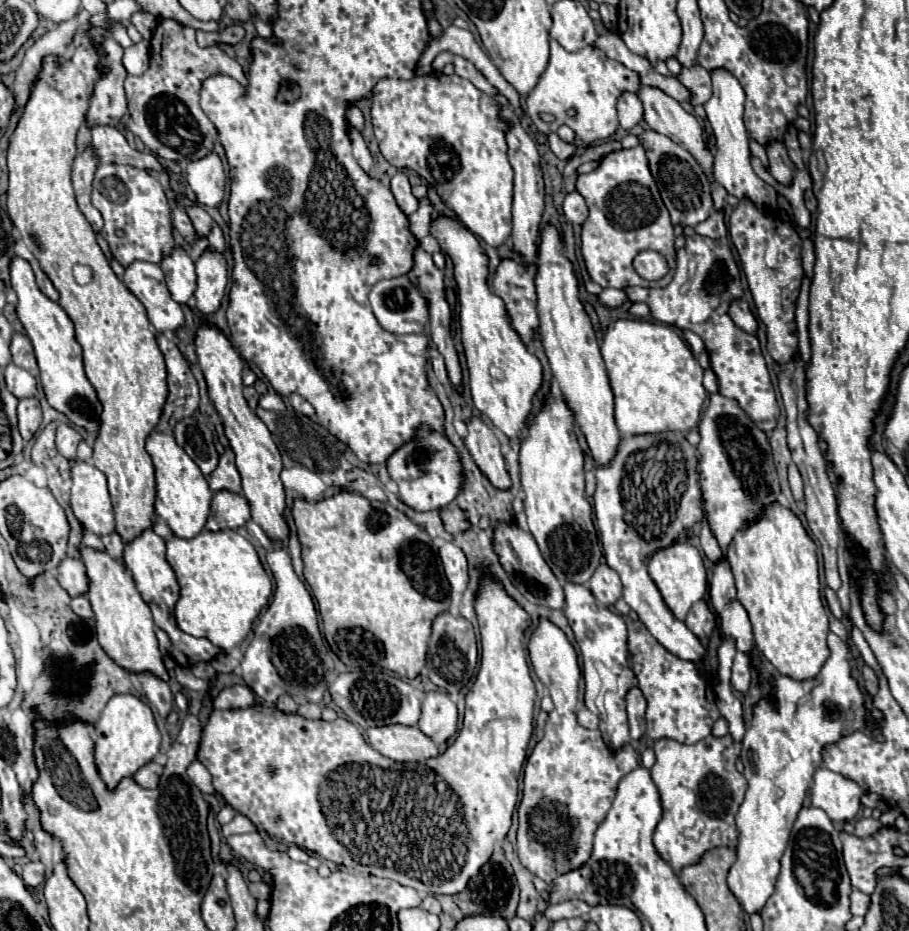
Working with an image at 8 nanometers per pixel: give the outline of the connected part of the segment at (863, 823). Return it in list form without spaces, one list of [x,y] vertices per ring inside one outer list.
[[[859,818],[857,822],[855,822],[855,836],[859,836],[859,838],[869,838],[869,836],[873,836],[877,830],[881,830],[883,828],[883,824],[879,822],[879,820],[875,820],[875,818]]]

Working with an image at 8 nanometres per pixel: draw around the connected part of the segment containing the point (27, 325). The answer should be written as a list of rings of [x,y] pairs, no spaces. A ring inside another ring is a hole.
[[[13,256],[13,262],[9,264],[9,276],[11,276],[11,288],[17,294],[17,318],[21,320],[25,334],[29,336],[35,356],[37,356],[37,364],[41,370],[41,386],[45,390],[47,402],[49,406],[53,406],[55,410],[63,412],[69,422],[73,422],[75,426],[85,428],[87,432],[91,432],[93,436],[97,434],[97,426],[99,426],[99,414],[101,414],[101,404],[97,400],[97,394],[91,386],[91,382],[87,380],[85,372],[83,372],[83,358],[81,358],[81,346],[75,340],[75,328],[71,318],[65,314],[65,310],[49,300],[45,294],[41,294],[31,264],[19,256]]]

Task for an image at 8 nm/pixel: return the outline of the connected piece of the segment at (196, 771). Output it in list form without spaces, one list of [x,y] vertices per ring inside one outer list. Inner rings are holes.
[[[195,760],[195,762],[189,766],[187,774],[189,774],[189,778],[193,780],[193,784],[195,784],[203,794],[215,794],[213,786],[211,786],[211,774],[209,774],[209,770],[207,770],[201,762]]]

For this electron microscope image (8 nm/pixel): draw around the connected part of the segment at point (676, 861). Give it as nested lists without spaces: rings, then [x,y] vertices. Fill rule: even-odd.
[[[707,736],[691,746],[663,738],[655,742],[653,750],[657,762],[651,768],[651,778],[659,790],[663,806],[663,818],[659,820],[653,834],[653,844],[659,856],[673,868],[675,874],[679,874],[685,866],[697,864],[707,850],[719,846],[729,846],[735,850],[737,846],[735,814],[747,790],[745,776],[739,774],[735,768],[741,744],[733,742],[731,736],[723,738]],[[699,820],[705,822],[699,840],[687,838],[683,832],[695,826]]]

